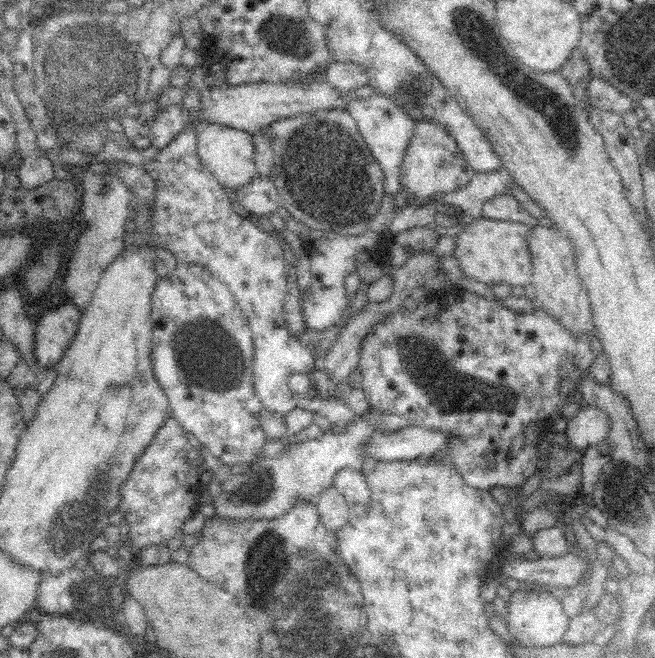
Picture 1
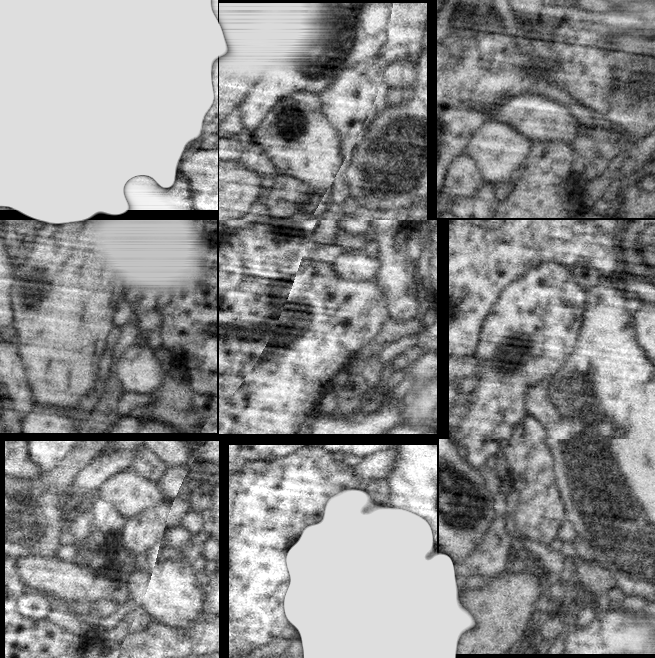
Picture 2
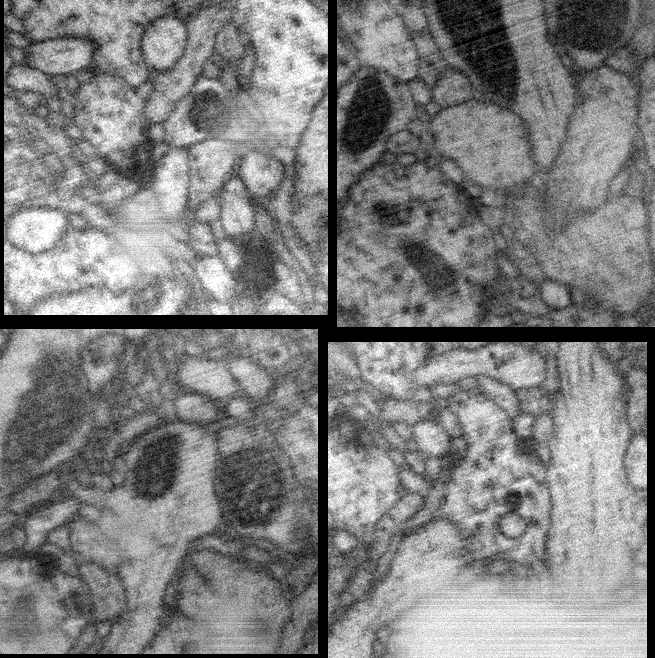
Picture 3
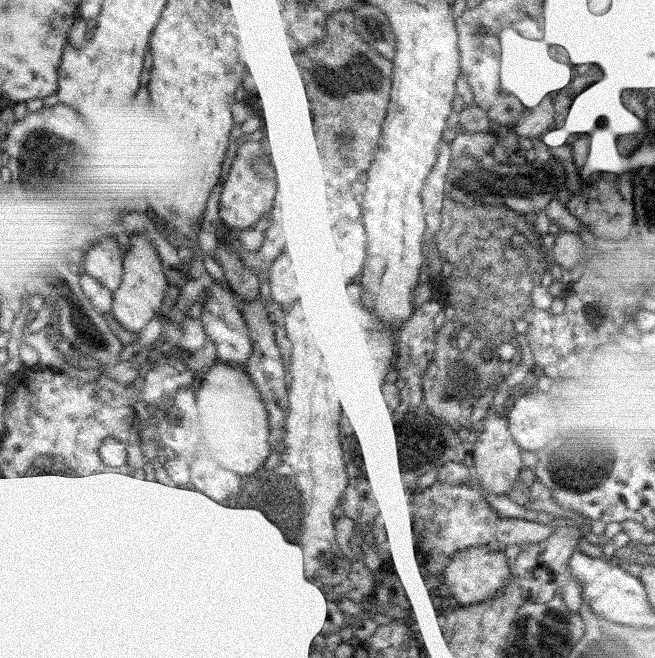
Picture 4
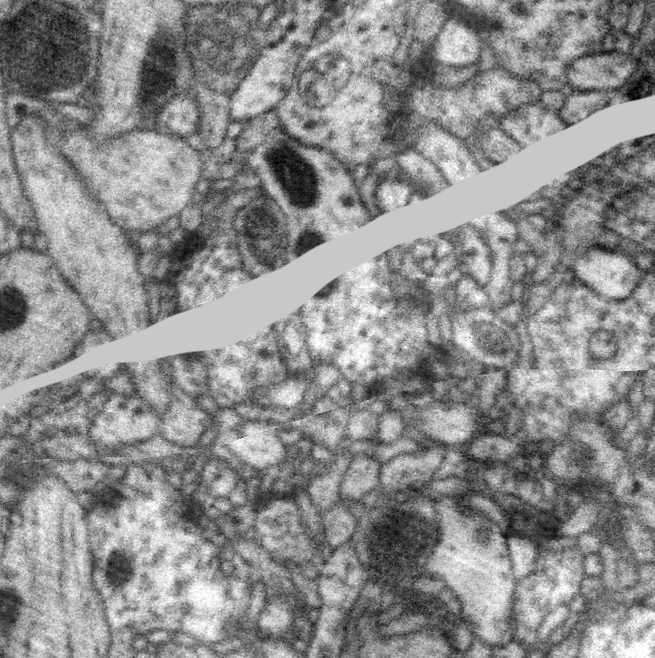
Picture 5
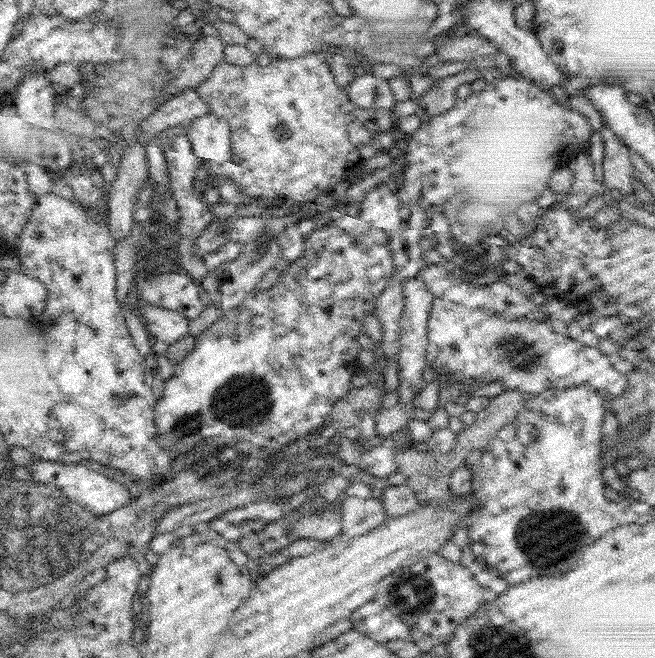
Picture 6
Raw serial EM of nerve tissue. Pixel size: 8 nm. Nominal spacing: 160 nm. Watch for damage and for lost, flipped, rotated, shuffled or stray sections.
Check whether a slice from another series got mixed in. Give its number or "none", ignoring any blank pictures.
4

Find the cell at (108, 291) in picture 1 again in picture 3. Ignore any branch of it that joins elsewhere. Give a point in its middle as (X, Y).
(32, 410)

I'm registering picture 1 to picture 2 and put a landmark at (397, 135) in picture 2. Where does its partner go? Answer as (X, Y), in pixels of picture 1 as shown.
(324, 142)

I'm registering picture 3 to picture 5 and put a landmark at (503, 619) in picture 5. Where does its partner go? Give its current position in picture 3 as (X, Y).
(135, 566)

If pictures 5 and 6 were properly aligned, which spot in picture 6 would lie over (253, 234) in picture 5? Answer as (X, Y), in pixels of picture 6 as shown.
(241, 467)

